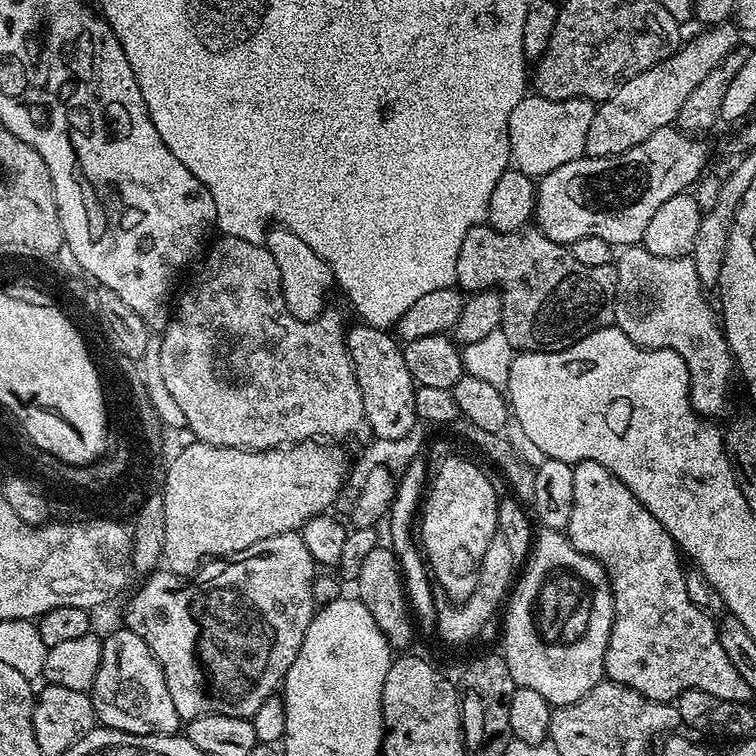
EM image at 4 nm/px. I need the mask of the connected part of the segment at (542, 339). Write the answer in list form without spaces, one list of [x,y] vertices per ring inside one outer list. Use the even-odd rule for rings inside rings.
[[[487,226],[469,228],[454,261],[455,283],[465,293],[488,289],[499,292],[499,330],[517,353],[542,352],[567,341],[575,328],[582,327],[616,295],[616,270],[612,264],[582,266],[565,245],[546,238],[539,230],[528,231],[499,232]]]

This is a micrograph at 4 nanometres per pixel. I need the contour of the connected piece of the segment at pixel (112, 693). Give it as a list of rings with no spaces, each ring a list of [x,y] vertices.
[[[120,626],[117,632],[110,633],[108,637],[105,635],[102,641],[101,665],[90,691],[97,721],[105,728],[114,728],[135,736],[170,736],[179,733],[182,721],[174,706],[174,698],[170,698],[162,666],[156,661],[150,646],[146,646],[144,639],[131,632],[127,626]]]

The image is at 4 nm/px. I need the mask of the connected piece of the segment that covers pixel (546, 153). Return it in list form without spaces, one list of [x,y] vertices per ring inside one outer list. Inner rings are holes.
[[[530,96],[518,102],[508,115],[509,155],[520,171],[539,178],[584,153],[586,133],[593,121],[594,110],[577,100],[548,101]]]

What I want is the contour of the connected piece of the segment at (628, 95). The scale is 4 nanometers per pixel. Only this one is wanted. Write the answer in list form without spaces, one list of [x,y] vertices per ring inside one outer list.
[[[728,22],[709,27],[701,32],[704,33],[697,40],[692,40],[689,44],[687,41],[676,49],[673,56],[666,58],[660,64],[655,64],[650,70],[630,78],[622,86],[618,86],[616,93],[608,100],[599,101],[599,108],[612,108],[612,112],[608,112],[608,120],[612,120],[612,128],[620,128],[620,136],[636,136],[636,132],[640,132],[641,144],[646,142],[646,138],[650,138],[650,134],[669,127],[682,110],[682,102],[690,98],[690,90],[694,90],[694,86],[698,86],[698,82],[702,82],[702,78],[706,78],[706,74],[710,74],[710,70],[714,70],[714,66],[718,66],[718,62],[722,62],[722,58],[726,58],[726,54],[730,54],[732,49],[741,43],[741,33]]]

